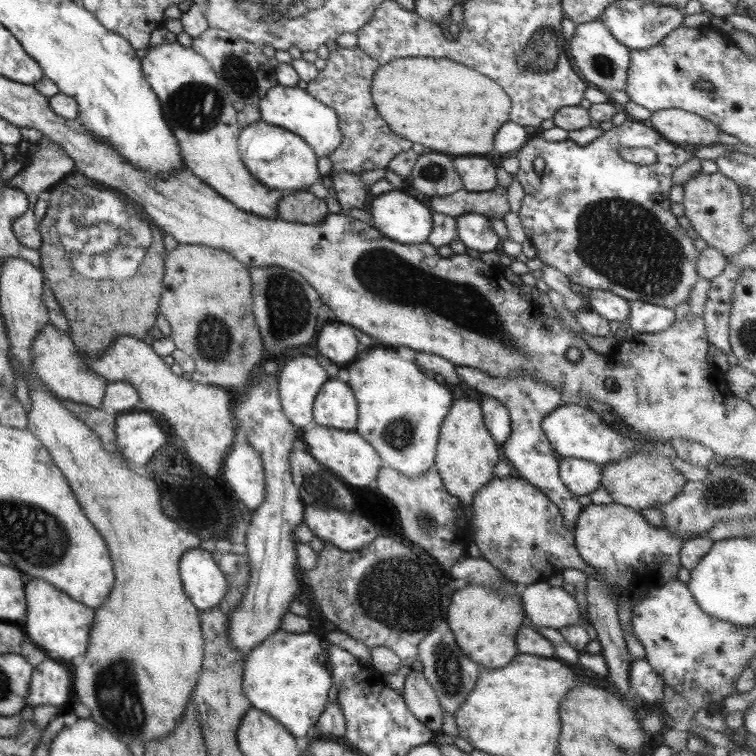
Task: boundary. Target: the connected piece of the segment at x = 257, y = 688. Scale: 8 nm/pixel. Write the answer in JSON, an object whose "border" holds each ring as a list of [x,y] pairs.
{"border":[[[277,630],[263,640],[245,656],[242,670],[242,691],[251,707],[274,718],[294,738],[307,736],[309,728],[315,725],[325,703],[327,691],[332,683],[328,654],[322,646],[323,639],[313,633],[292,634]]]}

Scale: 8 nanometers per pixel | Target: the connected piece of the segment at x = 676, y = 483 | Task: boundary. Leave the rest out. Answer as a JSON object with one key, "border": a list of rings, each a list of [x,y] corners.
{"border":[[[635,453],[602,467],[601,486],[609,494],[611,503],[625,506],[637,512],[645,508],[657,508],[670,502],[686,485],[688,480],[661,455]]]}

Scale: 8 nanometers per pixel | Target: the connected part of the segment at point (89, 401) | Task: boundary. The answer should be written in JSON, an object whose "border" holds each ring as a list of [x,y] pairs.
{"border":[[[51,324],[44,326],[31,343],[31,360],[36,377],[56,397],[93,408],[103,408],[102,398],[107,382],[84,363],[67,334],[59,332]]]}

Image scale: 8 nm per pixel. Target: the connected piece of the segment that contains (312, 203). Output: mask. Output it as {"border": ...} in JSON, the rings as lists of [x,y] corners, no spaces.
{"border":[[[294,191],[283,194],[276,204],[276,216],[287,222],[318,223],[327,216],[323,199],[309,191]]]}

